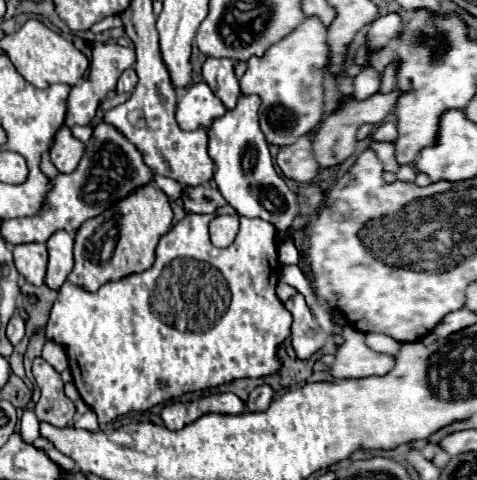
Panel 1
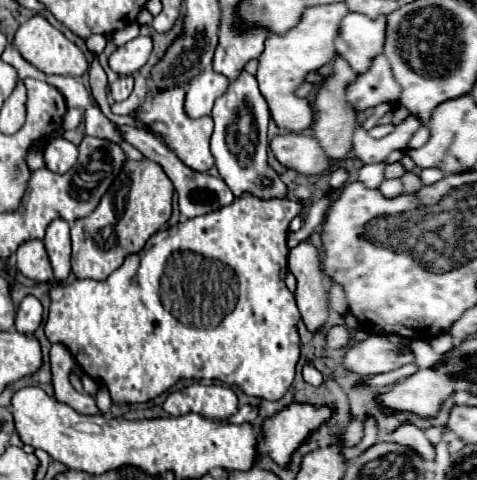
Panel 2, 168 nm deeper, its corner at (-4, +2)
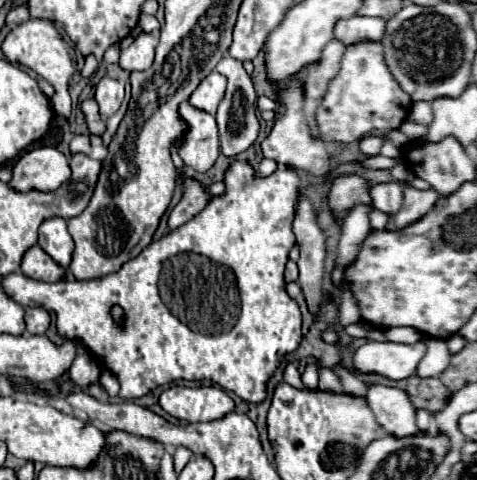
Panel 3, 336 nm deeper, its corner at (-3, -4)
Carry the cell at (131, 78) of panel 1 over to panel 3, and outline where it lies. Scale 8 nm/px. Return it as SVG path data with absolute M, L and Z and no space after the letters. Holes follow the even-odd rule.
M101 79L97 83L97 89L95 89L95 101L99 103L99 113L103 119L111 117L119 107L121 107L121 101L123 101L123 85L115 79Z

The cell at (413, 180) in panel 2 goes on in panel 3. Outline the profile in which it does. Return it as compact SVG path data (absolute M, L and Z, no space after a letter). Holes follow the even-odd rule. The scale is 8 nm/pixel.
M407 187L405 191L405 199L403 199L403 207L399 211L399 215L395 215L395 227L397 231L413 225L415 221L423 219L433 205L439 201L439 195L435 195L435 191L419 191L413 187Z

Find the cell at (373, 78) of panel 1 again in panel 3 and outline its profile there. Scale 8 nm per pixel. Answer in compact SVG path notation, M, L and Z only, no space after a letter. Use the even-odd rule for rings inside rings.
M353 15L349 19L339 19L335 25L335 39L341 43L357 43L359 39L381 39L385 31L385 21L379 17Z

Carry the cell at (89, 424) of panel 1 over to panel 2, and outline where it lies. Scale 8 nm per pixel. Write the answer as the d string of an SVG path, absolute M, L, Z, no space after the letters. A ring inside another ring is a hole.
M98 389L98 393L96 393L96 405L98 405L98 409L100 409L102 415L108 415L110 413L112 399L110 399L110 395L108 395L106 389Z

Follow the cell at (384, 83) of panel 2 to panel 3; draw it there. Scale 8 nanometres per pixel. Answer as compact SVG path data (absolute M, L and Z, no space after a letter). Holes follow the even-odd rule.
M361 39L359 43L347 45L339 73L329 81L327 93L315 113L315 121L323 141L357 143L373 129L379 129L381 133L399 129L401 123L409 117L411 105L411 95L399 87L389 67L385 65L383 43Z

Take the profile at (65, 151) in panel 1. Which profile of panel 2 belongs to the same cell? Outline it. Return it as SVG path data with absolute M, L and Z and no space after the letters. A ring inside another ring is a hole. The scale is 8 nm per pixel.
M62 137L48 141L48 145L44 147L46 167L54 173L66 173L76 163L76 157L78 157L78 147Z

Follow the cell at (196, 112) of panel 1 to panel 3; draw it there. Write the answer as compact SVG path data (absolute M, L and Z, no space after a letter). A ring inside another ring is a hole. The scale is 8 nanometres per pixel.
M211 71L211 73L199 83L199 87L191 93L189 103L191 103L193 107L197 107L197 109L203 109L203 111L215 115L217 105L221 103L223 95L225 95L225 83L227 83L227 79L225 79L221 73Z

